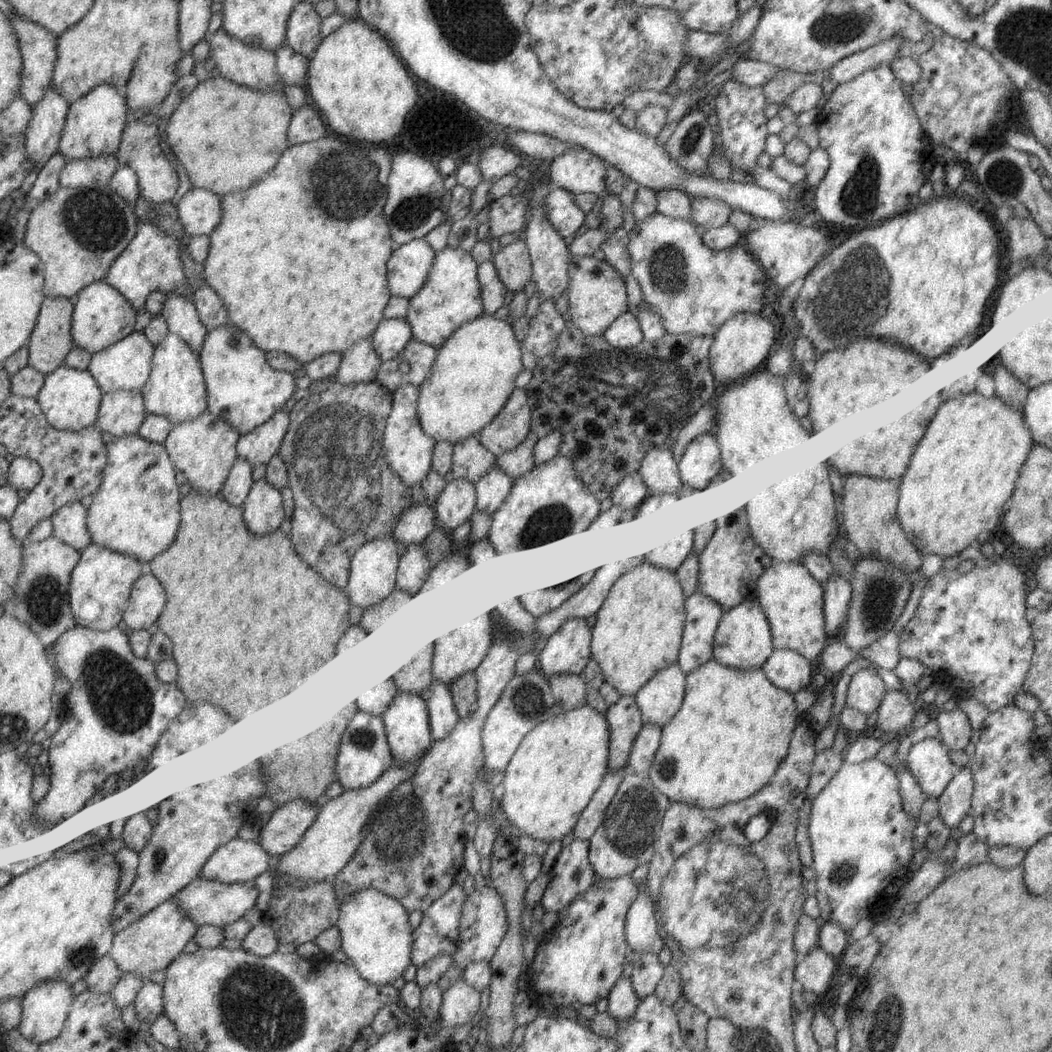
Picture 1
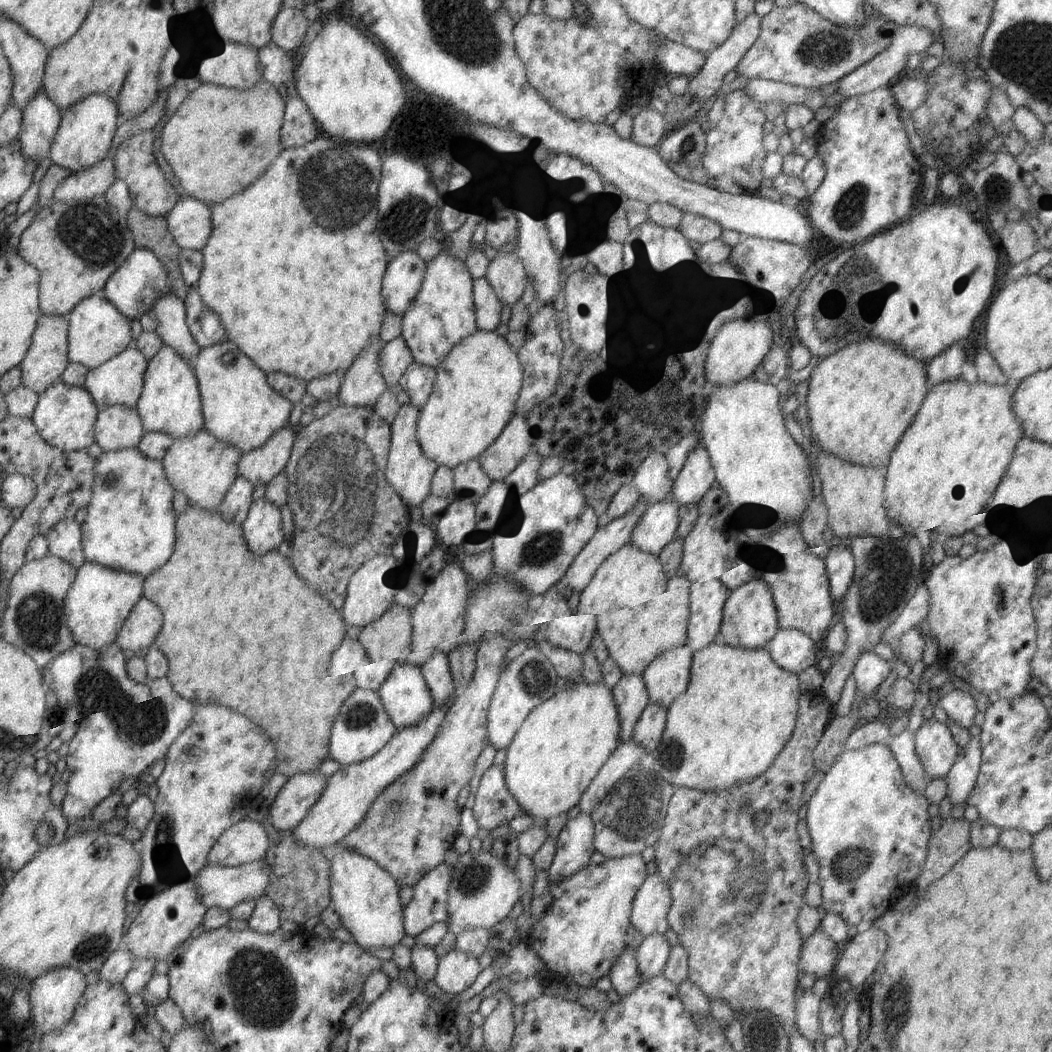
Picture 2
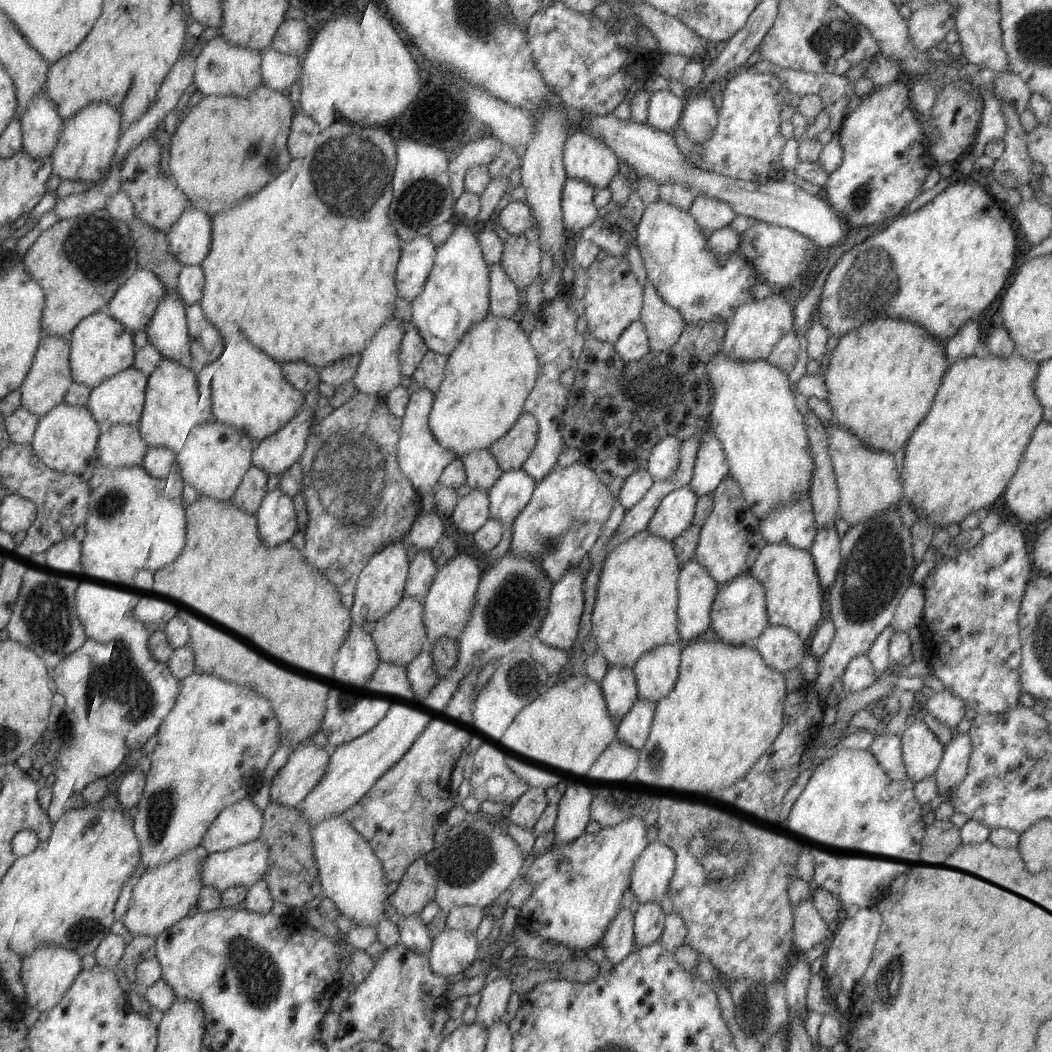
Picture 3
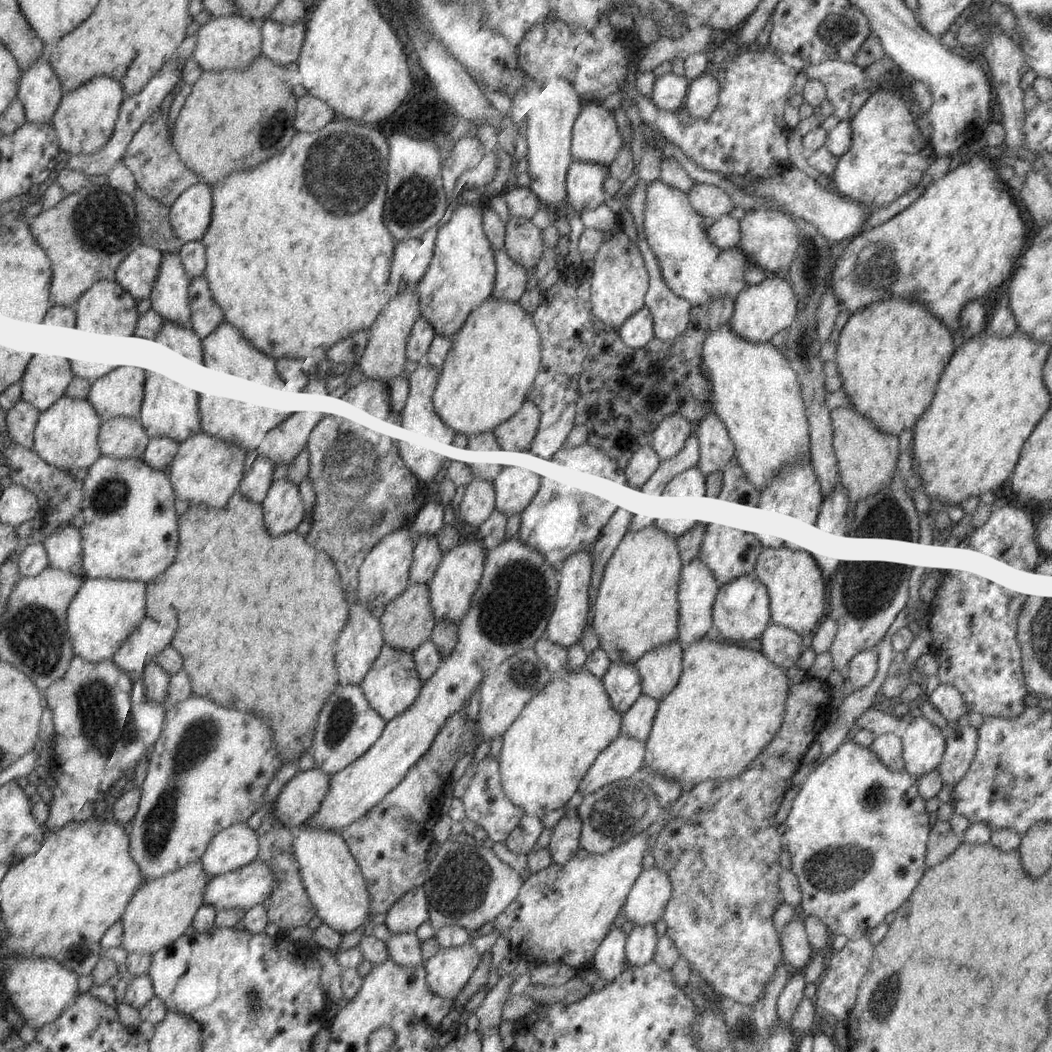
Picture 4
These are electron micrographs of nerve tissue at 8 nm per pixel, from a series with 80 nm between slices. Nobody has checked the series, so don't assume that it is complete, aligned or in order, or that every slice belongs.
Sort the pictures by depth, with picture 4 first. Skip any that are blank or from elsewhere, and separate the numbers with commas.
4, 3, 2, 1

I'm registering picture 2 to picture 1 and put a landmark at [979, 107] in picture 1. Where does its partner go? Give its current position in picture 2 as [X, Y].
[974, 124]

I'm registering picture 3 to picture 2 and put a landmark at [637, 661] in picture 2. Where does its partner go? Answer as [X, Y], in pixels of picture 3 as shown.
[626, 663]

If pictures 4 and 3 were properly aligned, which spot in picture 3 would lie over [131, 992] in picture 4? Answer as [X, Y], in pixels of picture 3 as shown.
[135, 970]

